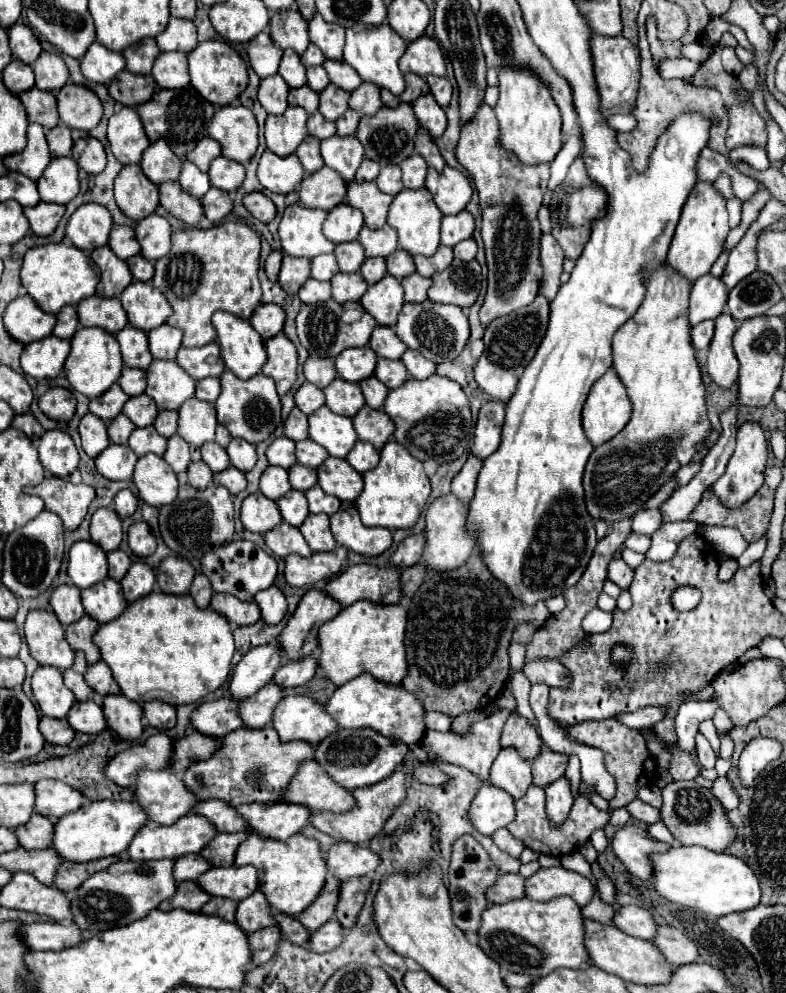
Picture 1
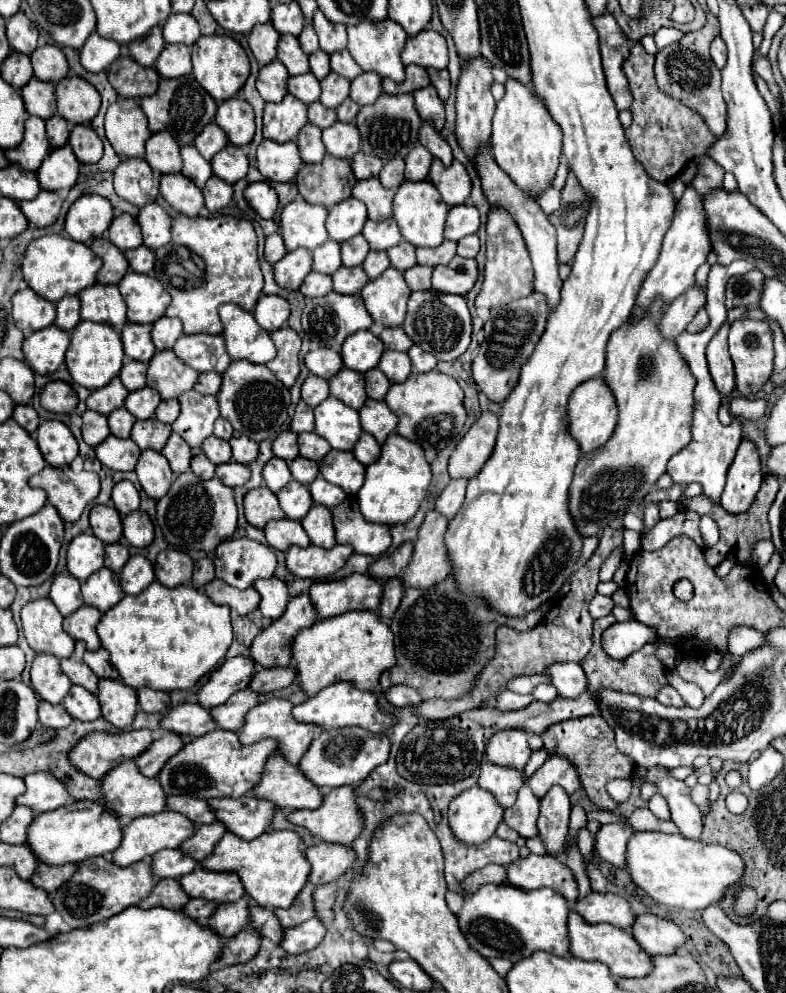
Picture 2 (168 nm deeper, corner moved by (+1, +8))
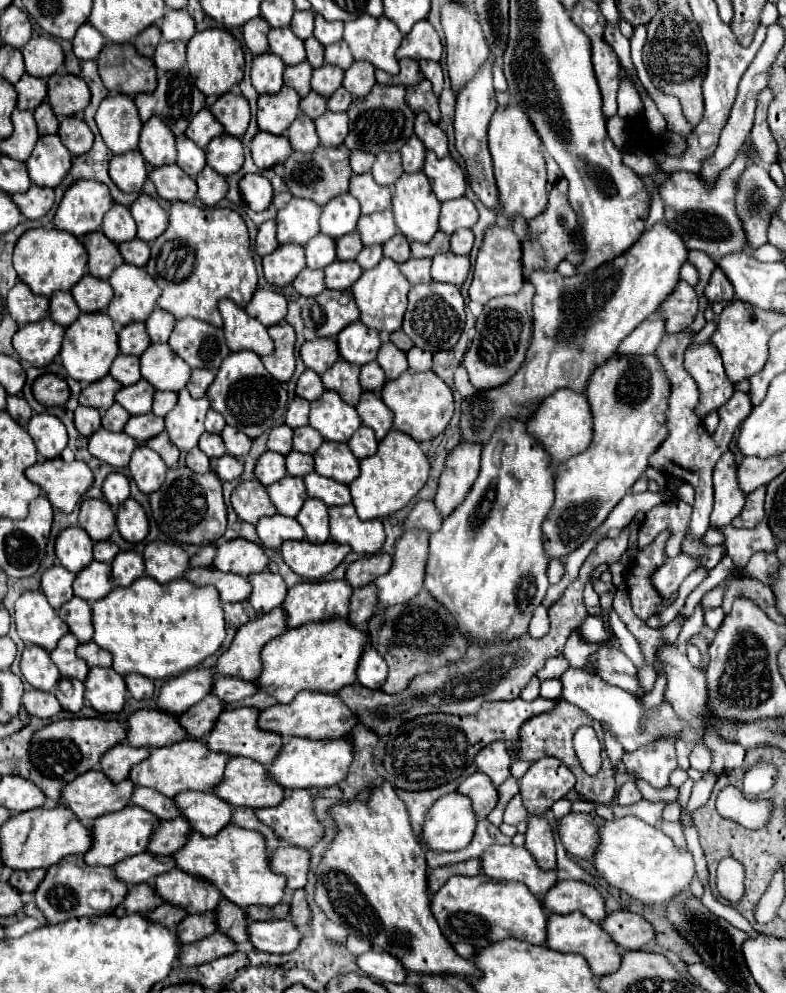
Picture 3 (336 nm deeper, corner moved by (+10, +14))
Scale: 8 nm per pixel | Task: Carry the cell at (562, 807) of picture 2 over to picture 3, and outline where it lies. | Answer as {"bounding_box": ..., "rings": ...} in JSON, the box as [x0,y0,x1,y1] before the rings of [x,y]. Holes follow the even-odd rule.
{"bounding_box":[526,816,556,870],"rings":[[[530,816],[528,818],[528,830],[526,830],[526,850],[534,854],[538,866],[542,870],[556,868],[556,846],[554,846],[554,834],[552,824],[548,816]]]}

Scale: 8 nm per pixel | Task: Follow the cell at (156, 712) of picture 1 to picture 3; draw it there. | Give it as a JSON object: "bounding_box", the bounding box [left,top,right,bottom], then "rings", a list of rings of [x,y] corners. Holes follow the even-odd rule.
{"bounding_box":[124,674,154,700],"rings":[[[130,674],[124,680],[126,680],[126,686],[128,686],[130,694],[136,700],[148,700],[148,698],[154,696],[154,682],[150,678],[140,676],[140,674]]]}

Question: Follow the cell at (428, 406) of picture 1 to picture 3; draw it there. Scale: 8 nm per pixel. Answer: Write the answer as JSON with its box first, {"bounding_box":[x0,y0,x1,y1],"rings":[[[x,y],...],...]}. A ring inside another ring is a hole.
{"bounding_box":[380,370,454,442],"rings":[[[406,370],[404,374],[400,374],[398,380],[388,380],[380,396],[384,404],[394,412],[394,428],[404,434],[410,434],[416,442],[432,440],[438,434],[442,434],[454,414],[452,390],[432,370],[428,372]]]}

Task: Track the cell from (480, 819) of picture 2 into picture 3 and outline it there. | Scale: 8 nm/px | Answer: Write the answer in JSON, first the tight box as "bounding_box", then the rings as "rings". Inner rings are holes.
{"bounding_box":[422,792,478,852],"rings":[[[450,792],[438,798],[434,806],[428,810],[424,832],[422,832],[422,842],[436,852],[456,852],[470,844],[476,824],[478,820],[476,820],[474,810],[470,810],[470,798],[464,798],[464,794],[458,794],[458,792]]]}

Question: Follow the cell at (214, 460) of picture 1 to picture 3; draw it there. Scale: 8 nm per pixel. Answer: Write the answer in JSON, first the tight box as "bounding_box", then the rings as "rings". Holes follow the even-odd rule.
{"bounding_box":[198,432,226,458],"rings":[[[204,432],[204,434],[200,436],[198,448],[200,448],[208,458],[220,458],[222,454],[226,454],[226,446],[224,446],[224,442],[222,442],[220,434]]]}

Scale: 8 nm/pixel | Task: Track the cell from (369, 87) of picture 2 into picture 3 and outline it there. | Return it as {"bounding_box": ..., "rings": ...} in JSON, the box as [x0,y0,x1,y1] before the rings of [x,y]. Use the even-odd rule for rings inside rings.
{"bounding_box":[342,62,376,98],"rings":[[[354,62],[346,72],[344,72],[344,82],[342,86],[354,94],[354,98],[366,96],[372,86],[376,84],[374,80],[374,66],[370,62]]]}

